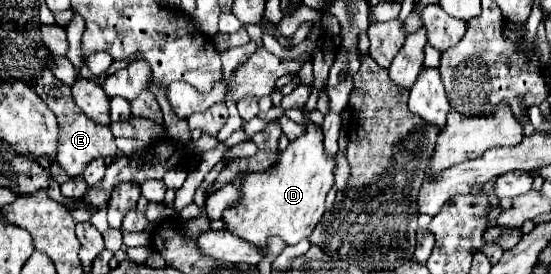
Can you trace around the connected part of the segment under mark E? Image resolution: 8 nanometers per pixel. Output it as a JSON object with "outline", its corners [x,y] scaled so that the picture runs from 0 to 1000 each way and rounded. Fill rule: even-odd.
{"outline":[[[89,252],[67,288],[60,288],[60,325],[64,339],[85,376],[85,391],[100,412],[107,442],[107,558],[103,558],[103,595],[132,646],[147,646],[154,609],[169,580],[194,580],[212,558],[212,536],[205,529],[205,493],[198,485],[198,464],[176,456],[154,412],[147,412],[129,354],[129,318],[111,303]]]}

